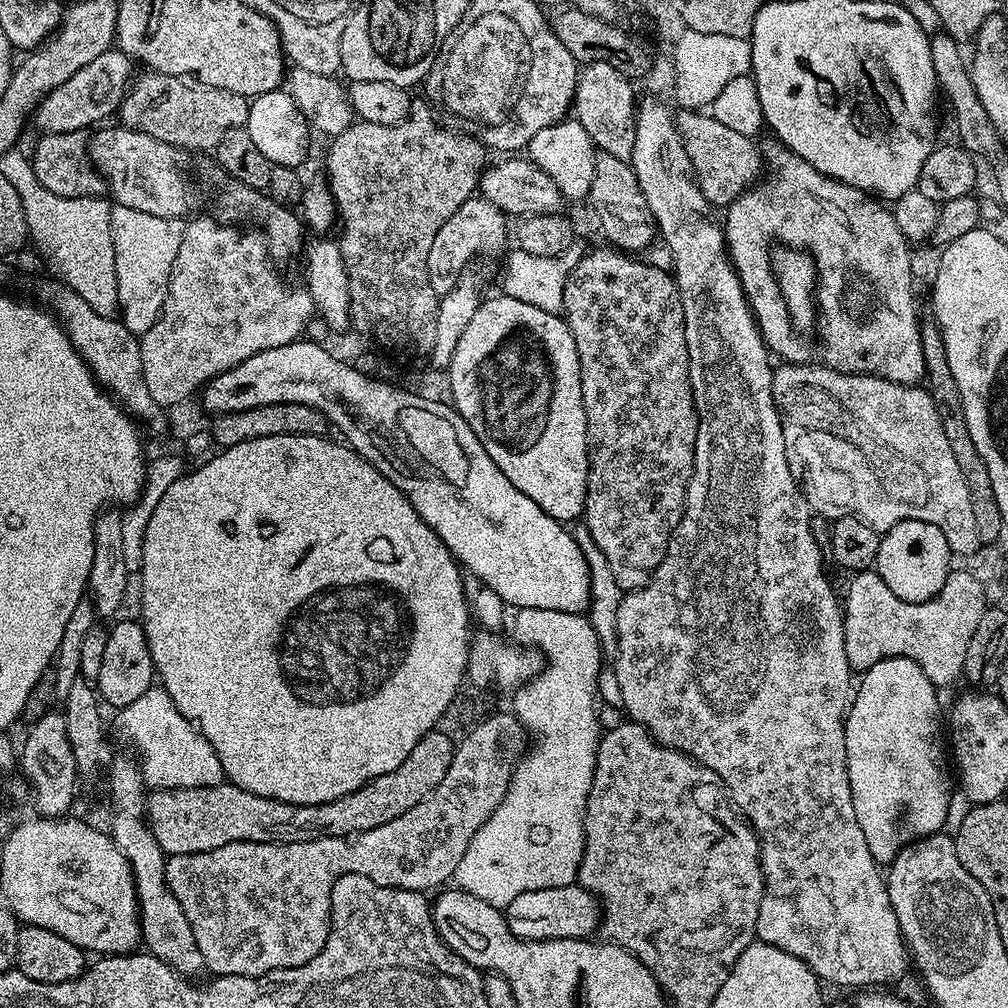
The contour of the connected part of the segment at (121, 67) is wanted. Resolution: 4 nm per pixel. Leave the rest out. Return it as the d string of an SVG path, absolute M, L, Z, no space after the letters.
M109 50L98 54L98 58L94 58L94 62L82 66L82 70L78 70L78 74L70 74L70 78L66 78L66 82L62 82L62 86L50 90L44 96L43 102L37 106L34 113L34 124L41 128L39 130L41 133L47 134L49 132L83 132L107 121L104 119L111 112L113 115L119 109L120 101L124 99L124 93L128 91L134 79L132 68L134 68L134 61L125 52Z

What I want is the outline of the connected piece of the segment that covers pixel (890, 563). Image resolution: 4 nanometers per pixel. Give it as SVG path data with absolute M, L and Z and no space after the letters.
M903 520L898 522L889 532L883 533L878 546L878 558L874 565L874 571L890 586L890 591L898 598L906 602L926 602L933 600L942 590L949 572L954 568L954 557L950 546L946 542L946 534L938 526L921 520Z

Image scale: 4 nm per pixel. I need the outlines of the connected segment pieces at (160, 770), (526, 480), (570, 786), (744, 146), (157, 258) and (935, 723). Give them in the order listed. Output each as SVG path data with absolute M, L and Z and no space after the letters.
M153 686L134 698L130 706L115 713L116 720L140 751L138 763L144 773L144 783L149 789L158 788L213 788L225 783L222 762L206 737L195 724L180 713L178 706L162 686Z
M516 294L503 295L496 296L493 300L485 299L481 303L474 318L470 318L470 323L467 324L458 346L454 346L454 358L450 365L452 381L448 384L449 390L452 391L450 403L456 413L470 426L470 430L474 430L478 442L482 442L482 446L486 446L486 454L490 454L490 458L494 458L494 466L498 466L498 470L502 470L502 474L506 474L506 478L510 478L510 482L514 486L518 486L518 490L522 490L522 494L526 494L526 498L534 498L534 502L538 502L538 506L542 506L542 510L546 510L546 514L550 514L550 518L561 522L579 521L583 517L586 502L588 431L586 430L586 410L582 402L580 363L578 362L578 350L574 346L574 338L570 334L567 323L559 315L549 314L546 310L538 310L538 306L533 304L531 299L521 298Z
M536 607L517 608L514 615L516 616L513 620L512 617L510 620L510 626L512 622L513 636L511 636L511 639L522 649L537 649L546 661L541 671L531 681L515 689L512 697L516 697L513 698L512 705L510 705L511 711L522 722L524 731L531 734L534 739L531 741L530 747L525 751L522 759L516 764L514 774L510 778L508 792L502 798L498 810L494 810L494 814L490 814L490 818L486 818L482 830L478 830L478 834L474 834L474 838L470 838L470 846L466 846L466 854L462 854L462 862L458 862L454 877L455 887L461 888L464 892L474 894L474 898L482 898L486 902L490 902L490 906L501 910L507 909L508 904L514 902L514 898L518 898L518 894L526 894L526 890L546 890L547 888L557 888L558 886L577 883L582 854L584 853L586 802L588 801L590 786L594 778L596 751L600 745L602 735L600 720L596 717L596 679L600 676L600 655L602 655L602 649L598 634L594 630L594 626L589 622L587 615L583 613L568 614L562 610L538 610Z
M680 110L675 113L675 118L682 146L686 146L686 154L690 158L692 175L709 204L733 204L743 192L753 187L762 172L762 152L758 144L756 148L757 141L753 137L730 130L730 127L724 126L713 115L700 110Z
M116 204L110 214L110 232L117 270L118 316L139 338L154 326L166 302L170 270L174 258L178 258L178 246L182 246L184 224L179 219L158 218L158 214L142 214L142 210L130 210L130 206Z
M895 656L894 658L886 658L882 662L874 662L874 666L870 666L865 672L859 677L858 687L855 689L854 695L851 697L850 703L848 705L848 711L844 717L844 733L846 734L846 762L848 763L848 777L850 778L850 794L854 798L854 814L858 814L858 826L862 830L863 836L866 837L866 846L870 846L870 854L876 860L877 864L881 866L888 866L895 861L896 857L899 856L901 848L905 847L913 838L923 838L926 836L935 836L941 831L940 828L948 820L948 807L952 804L952 788L954 792L954 784L950 779L948 781L948 776L944 773L944 760L943 756L946 756L946 752L940 749L940 700L938 697L938 689L936 685L930 682L930 678L926 678L926 674L922 670L922 666L918 666L916 660L911 660L910 658L902 658L901 656Z

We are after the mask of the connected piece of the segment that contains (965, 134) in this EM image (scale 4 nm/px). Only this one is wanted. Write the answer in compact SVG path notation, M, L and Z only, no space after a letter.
M938 32L930 38L931 58L934 63L934 72L939 91L944 94L952 106L956 120L957 139L961 147L967 149L978 158L994 156L1001 152L1004 142L997 132L997 128L990 121L990 116L982 107L982 102L974 90L971 71L962 56L959 41L953 39L948 33Z

